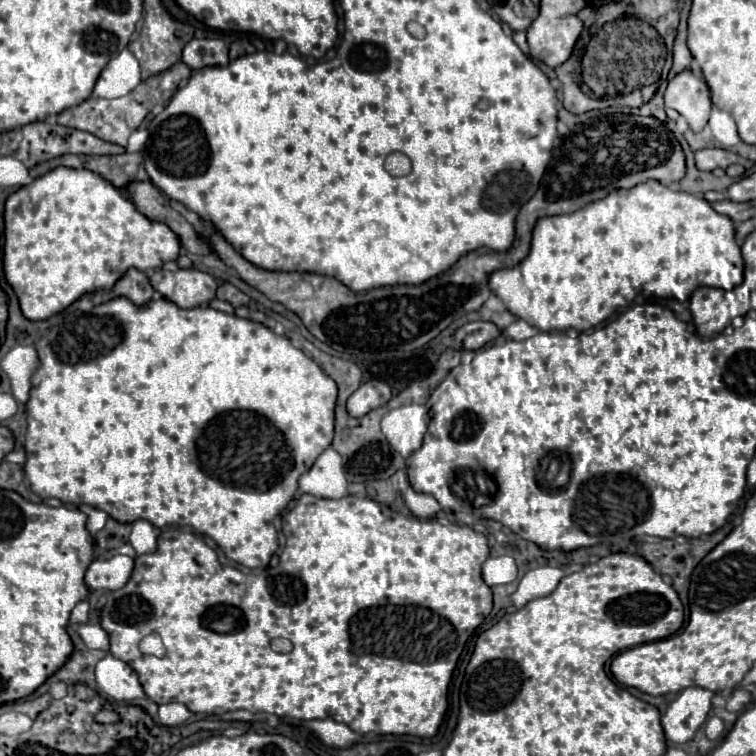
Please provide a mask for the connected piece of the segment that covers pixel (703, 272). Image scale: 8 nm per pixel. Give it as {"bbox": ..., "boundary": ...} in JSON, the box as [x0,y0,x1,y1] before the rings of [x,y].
{"bbox":[490,181,744,331],"boundary":[[[646,181],[632,189],[612,191],[604,199],[588,203],[574,213],[538,219],[526,259],[512,269],[490,273],[490,289],[512,315],[540,331],[588,331],[606,321],[614,309],[630,305],[640,293],[686,301],[702,285],[728,291],[740,285],[742,279],[744,261],[734,241],[732,219],[716,213],[702,197],[672,191],[658,181]]]}

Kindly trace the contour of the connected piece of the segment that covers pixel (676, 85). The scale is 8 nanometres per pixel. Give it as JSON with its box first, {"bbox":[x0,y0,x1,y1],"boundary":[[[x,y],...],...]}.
{"bbox":[664,69,712,133],"boundary":[[[690,69],[678,73],[666,87],[664,93],[666,107],[676,109],[682,117],[686,117],[690,129],[694,133],[702,131],[708,123],[712,101],[708,85],[696,77]]]}

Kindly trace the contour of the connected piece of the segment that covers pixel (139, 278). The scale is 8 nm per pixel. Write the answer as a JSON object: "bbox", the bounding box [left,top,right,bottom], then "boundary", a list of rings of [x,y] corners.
{"bbox":[114,269,152,305],"boundary":[[[136,269],[126,271],[126,275],[114,285],[114,295],[132,297],[130,301],[134,305],[146,305],[152,299],[152,285],[148,283],[148,277]]]}

